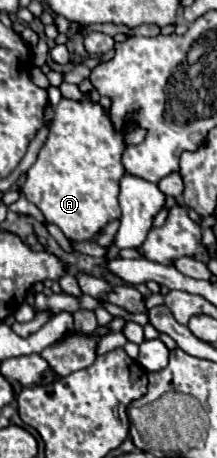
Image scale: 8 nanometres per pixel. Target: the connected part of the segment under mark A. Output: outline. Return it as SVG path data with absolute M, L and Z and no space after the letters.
M62 98L54 108L48 140L40 148L34 166L26 172L22 192L28 202L40 208L46 222L56 224L68 240L92 242L108 222L120 218L118 194L120 180L126 174L122 166L124 136L132 128L132 124L126 124L124 130L116 130L110 110L104 110L98 102Z

